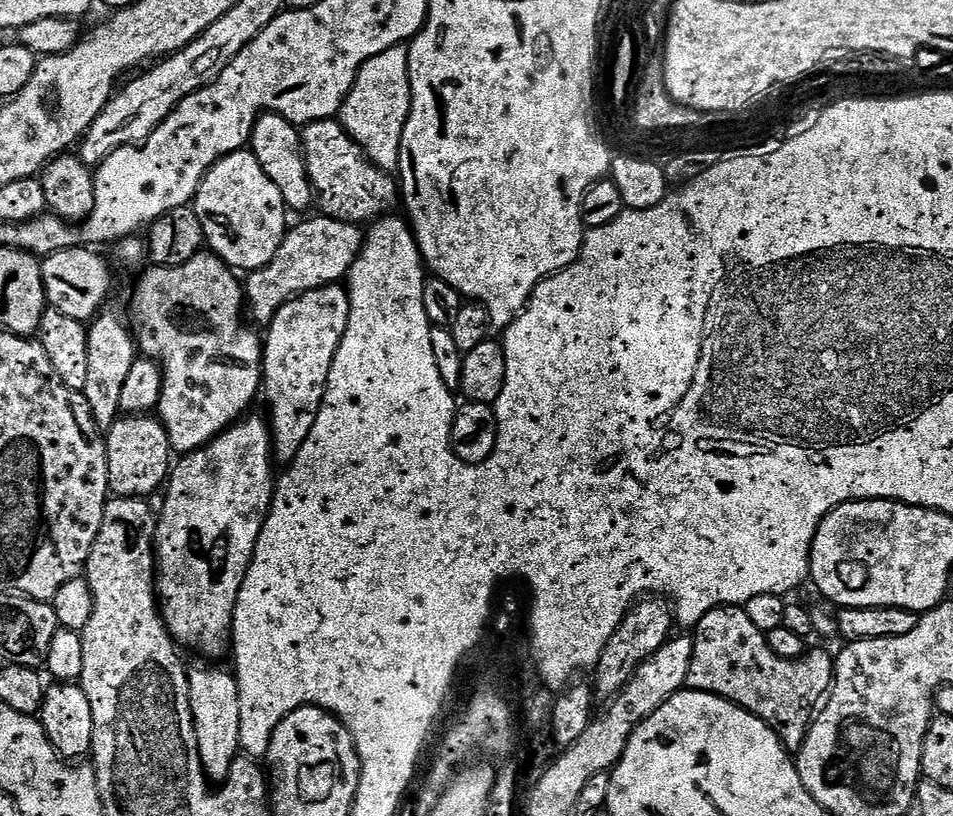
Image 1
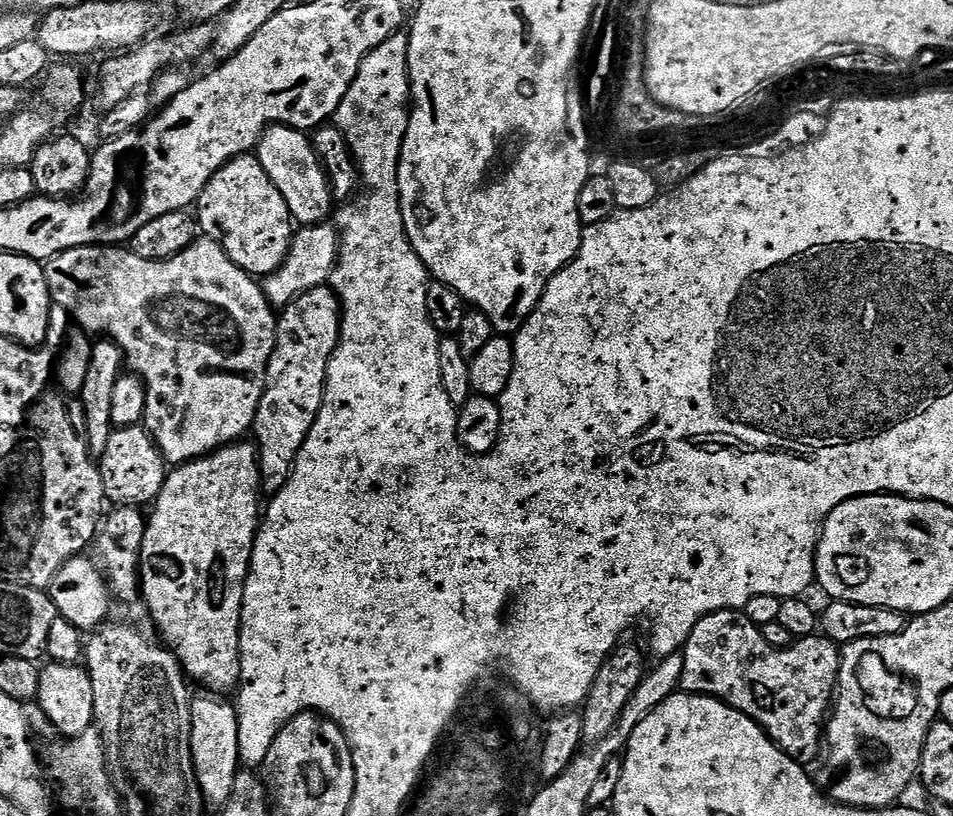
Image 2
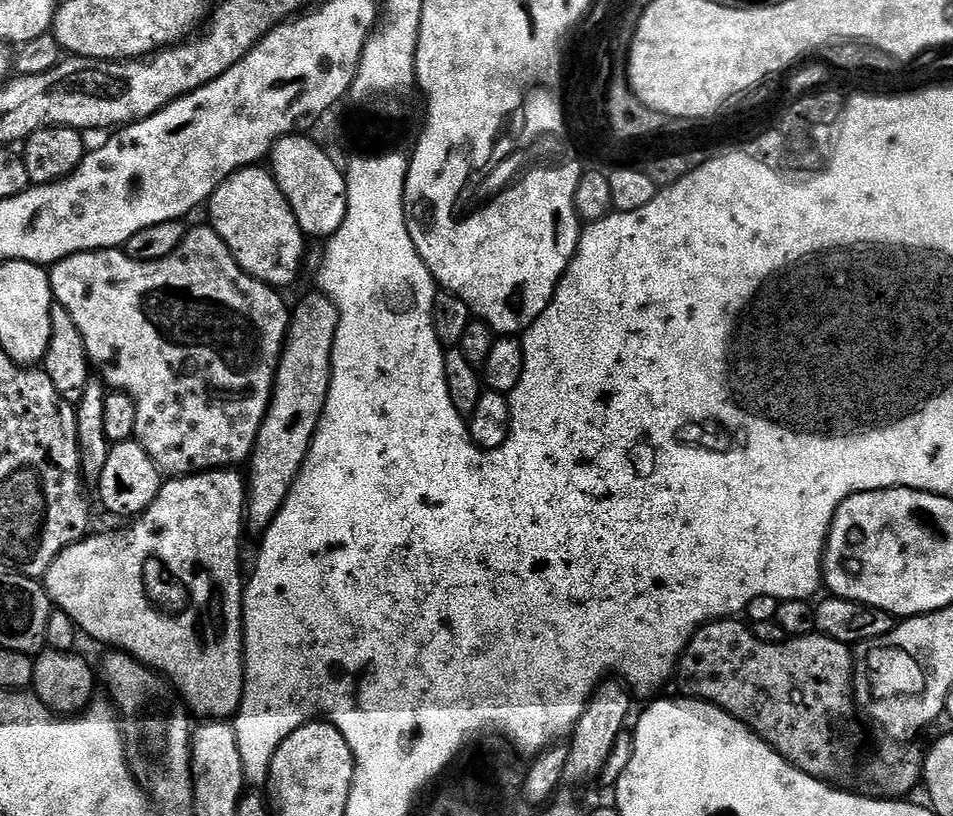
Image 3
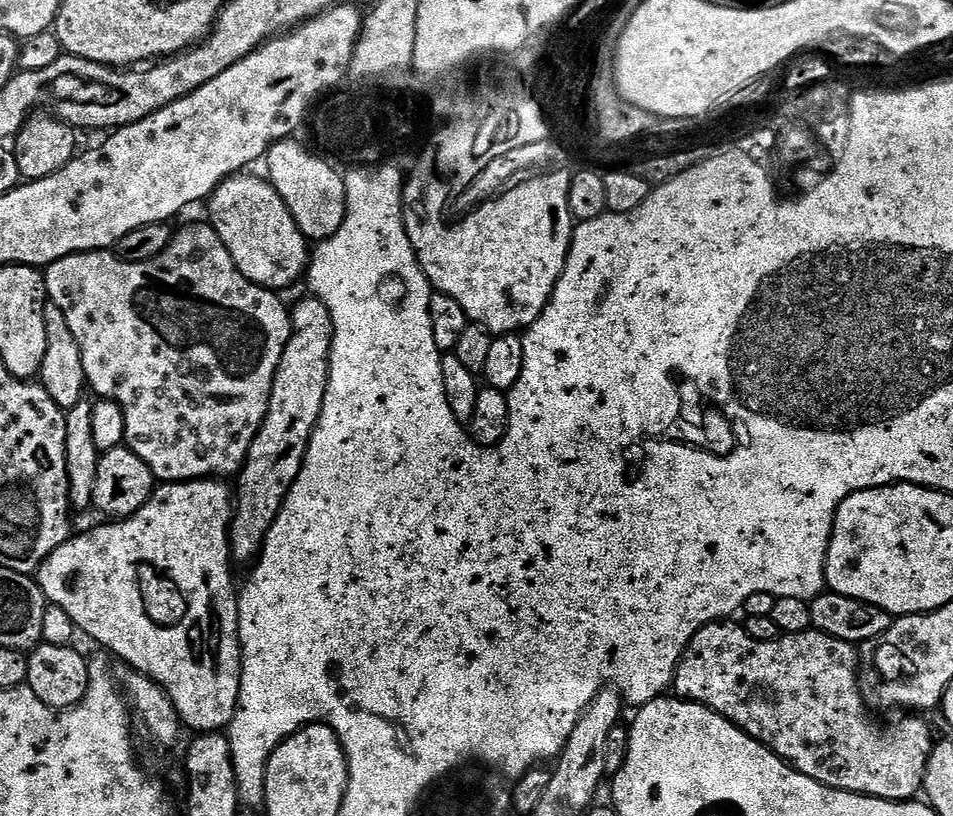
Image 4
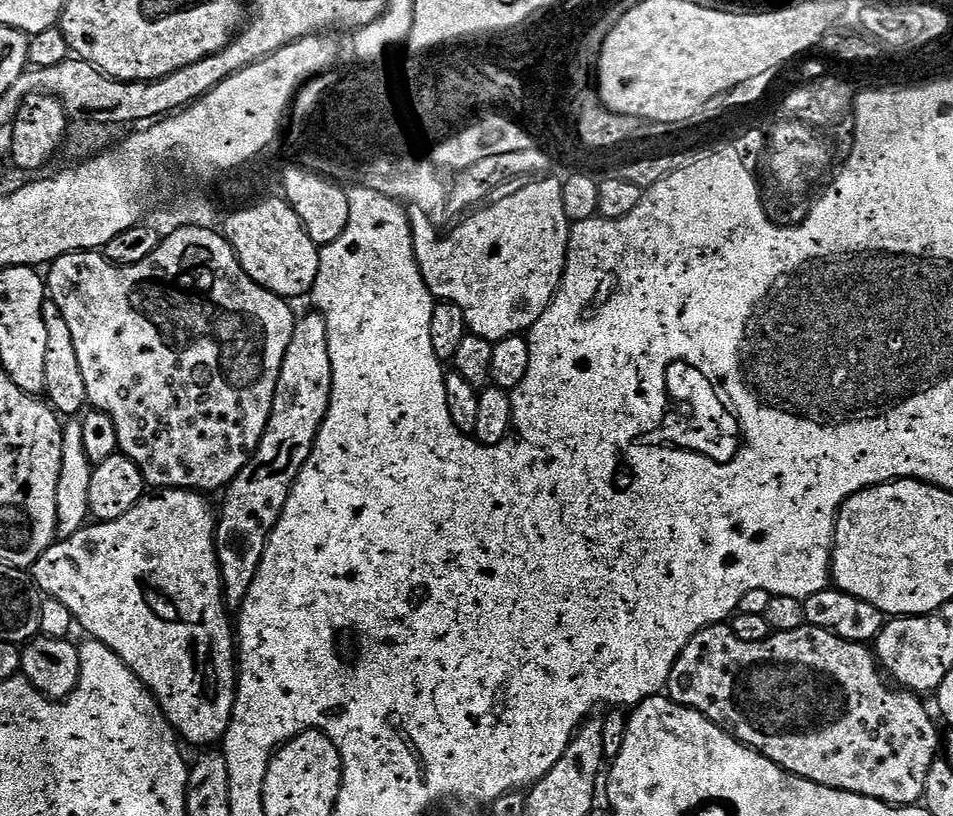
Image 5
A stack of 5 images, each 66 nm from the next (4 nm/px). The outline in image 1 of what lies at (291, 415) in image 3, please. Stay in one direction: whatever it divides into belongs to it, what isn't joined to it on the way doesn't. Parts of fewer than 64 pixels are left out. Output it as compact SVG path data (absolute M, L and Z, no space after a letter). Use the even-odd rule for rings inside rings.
M328 284L286 302L267 325L263 341L262 392L265 397L268 395L272 451L275 459L279 463L281 460L284 466L291 465L298 450L302 450L302 442L306 442L310 430L314 430L314 418L318 418L318 410L324 405L330 366L349 322L347 287Z

